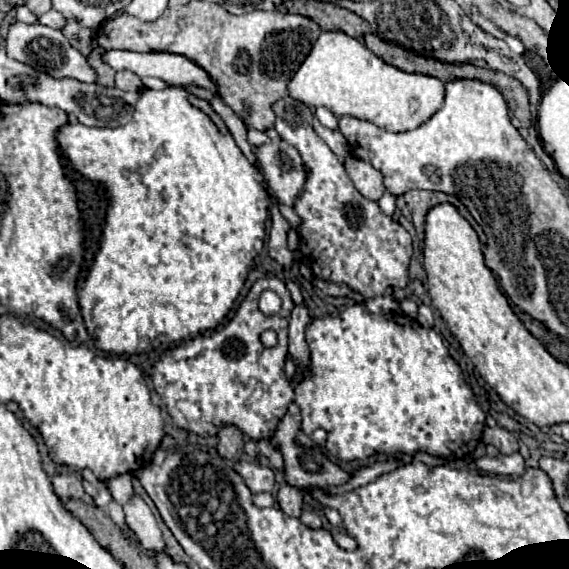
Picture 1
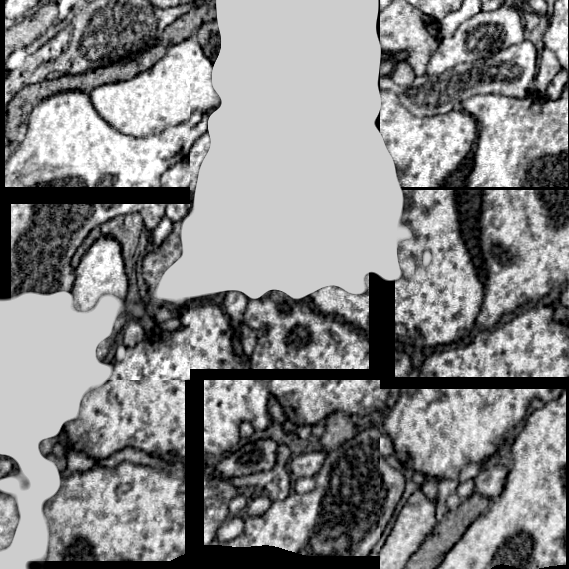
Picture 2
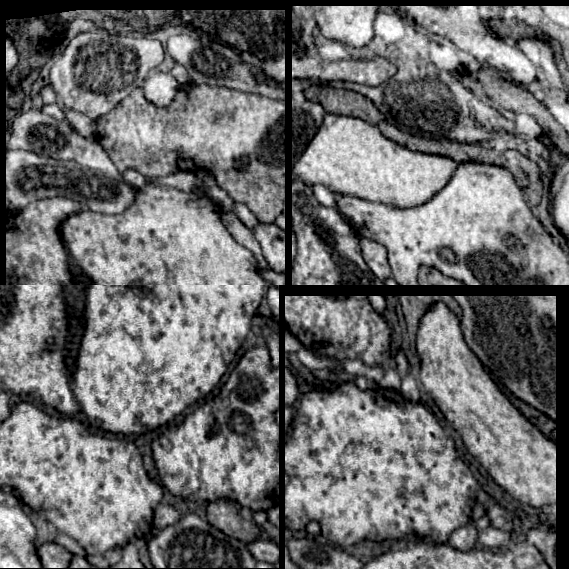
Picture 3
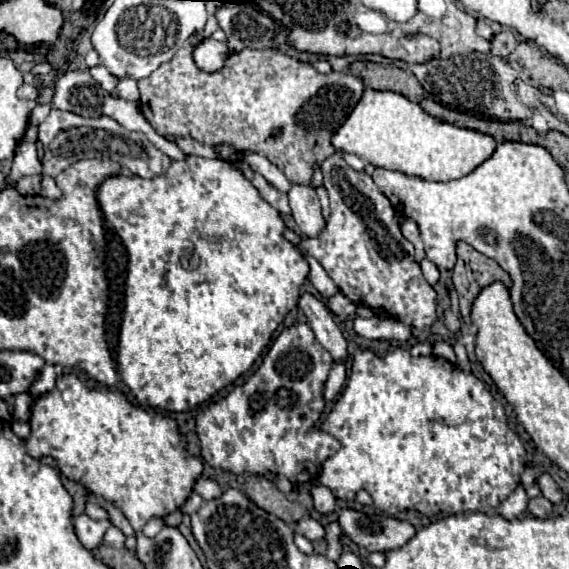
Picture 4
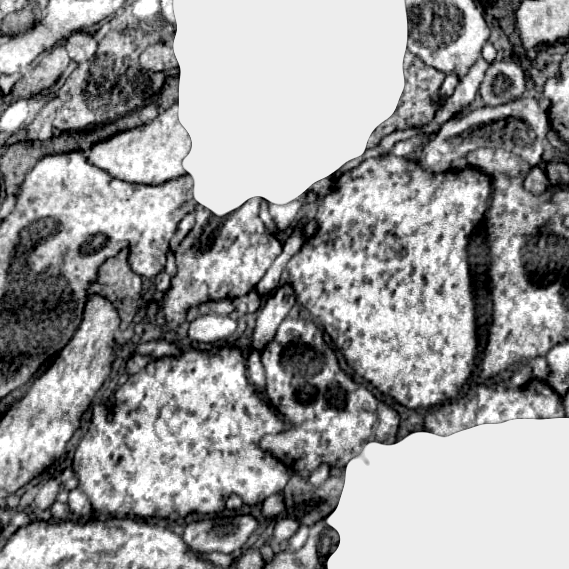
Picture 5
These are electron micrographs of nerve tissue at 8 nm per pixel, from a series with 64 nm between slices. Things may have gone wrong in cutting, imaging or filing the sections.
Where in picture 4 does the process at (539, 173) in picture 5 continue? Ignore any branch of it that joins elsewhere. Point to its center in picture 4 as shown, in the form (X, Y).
(49, 189)

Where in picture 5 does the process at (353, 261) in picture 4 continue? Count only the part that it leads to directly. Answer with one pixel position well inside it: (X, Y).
(226, 253)

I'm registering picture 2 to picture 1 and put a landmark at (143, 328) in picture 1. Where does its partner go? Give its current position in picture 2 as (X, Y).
(417, 318)

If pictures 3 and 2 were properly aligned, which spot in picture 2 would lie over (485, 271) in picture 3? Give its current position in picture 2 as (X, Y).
(71, 223)

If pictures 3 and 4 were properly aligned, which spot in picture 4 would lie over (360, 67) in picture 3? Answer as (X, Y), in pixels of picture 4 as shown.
(399, 39)

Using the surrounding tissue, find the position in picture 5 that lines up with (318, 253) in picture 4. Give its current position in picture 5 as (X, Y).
(273, 251)

